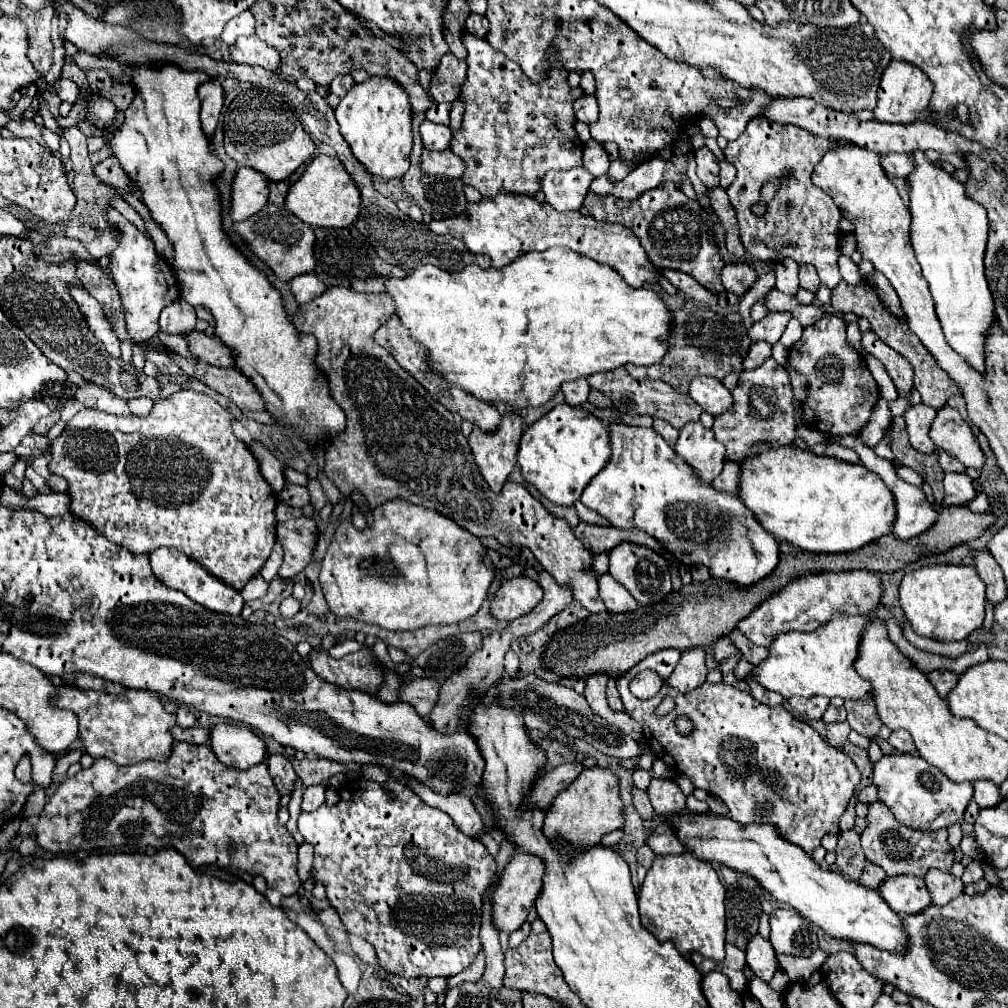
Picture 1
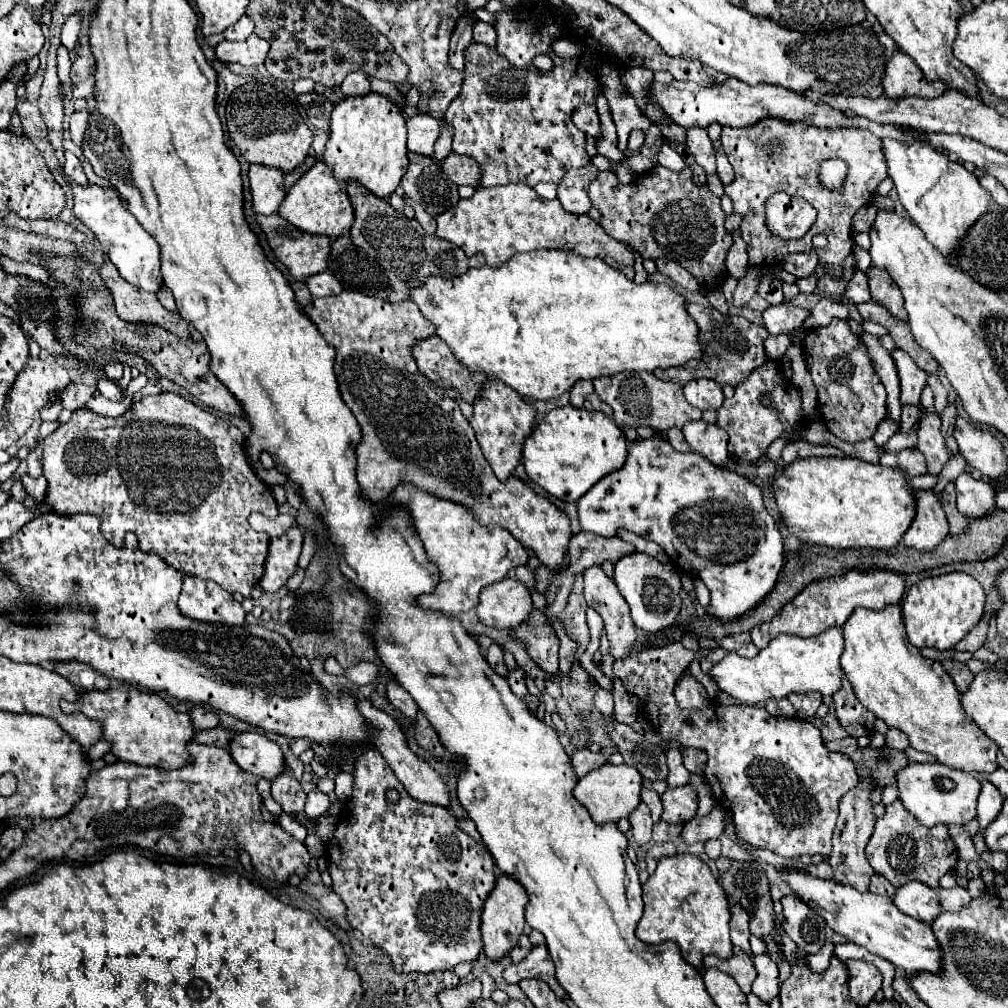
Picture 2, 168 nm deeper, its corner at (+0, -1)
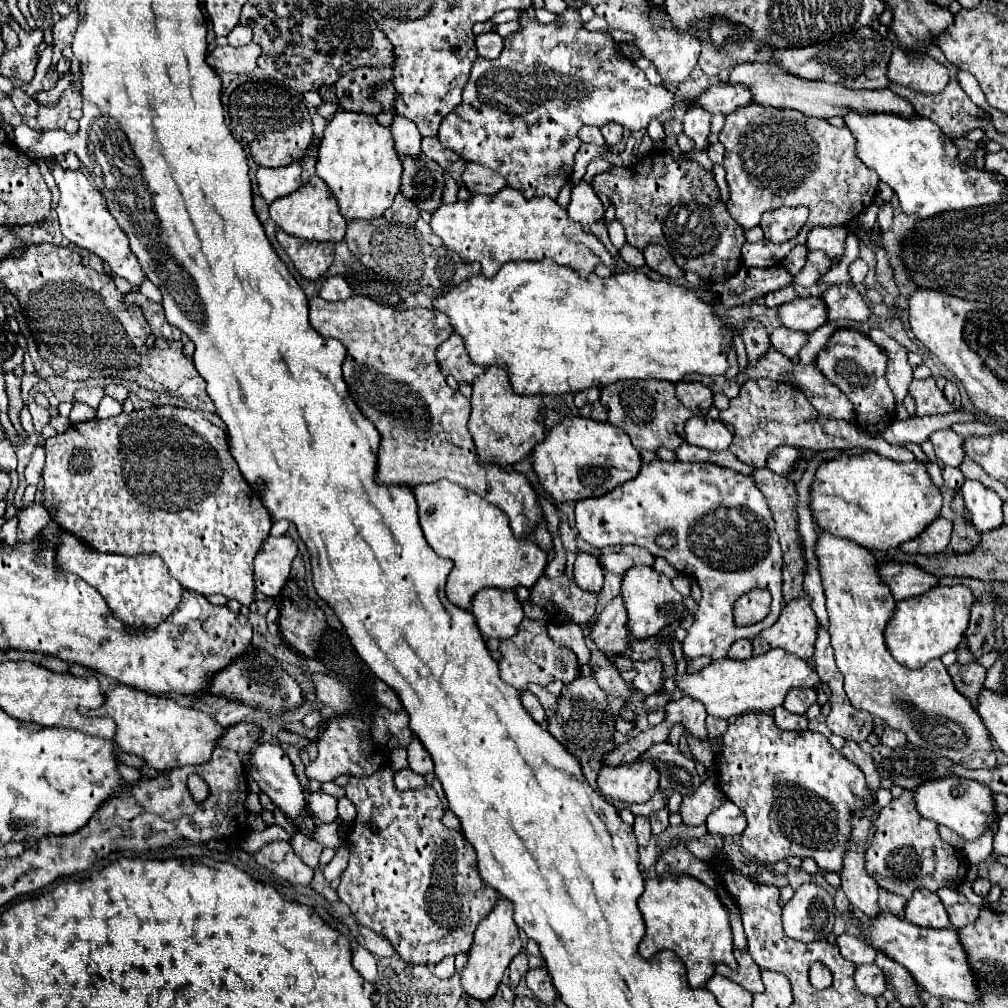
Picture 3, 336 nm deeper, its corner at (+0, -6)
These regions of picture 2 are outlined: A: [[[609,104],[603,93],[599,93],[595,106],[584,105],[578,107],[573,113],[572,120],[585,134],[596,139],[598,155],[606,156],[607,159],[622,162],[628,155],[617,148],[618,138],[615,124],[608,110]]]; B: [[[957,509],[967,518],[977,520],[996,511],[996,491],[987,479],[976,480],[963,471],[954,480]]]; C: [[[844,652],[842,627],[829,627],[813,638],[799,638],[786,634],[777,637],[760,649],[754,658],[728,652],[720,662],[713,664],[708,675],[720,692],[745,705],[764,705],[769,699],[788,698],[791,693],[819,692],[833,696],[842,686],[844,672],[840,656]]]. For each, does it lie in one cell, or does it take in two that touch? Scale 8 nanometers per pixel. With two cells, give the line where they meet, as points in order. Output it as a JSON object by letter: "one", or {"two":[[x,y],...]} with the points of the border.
{"A":{"two":[[595,105],[600,123],[600,131],[596,139]]},"B":"one","C":"one"}

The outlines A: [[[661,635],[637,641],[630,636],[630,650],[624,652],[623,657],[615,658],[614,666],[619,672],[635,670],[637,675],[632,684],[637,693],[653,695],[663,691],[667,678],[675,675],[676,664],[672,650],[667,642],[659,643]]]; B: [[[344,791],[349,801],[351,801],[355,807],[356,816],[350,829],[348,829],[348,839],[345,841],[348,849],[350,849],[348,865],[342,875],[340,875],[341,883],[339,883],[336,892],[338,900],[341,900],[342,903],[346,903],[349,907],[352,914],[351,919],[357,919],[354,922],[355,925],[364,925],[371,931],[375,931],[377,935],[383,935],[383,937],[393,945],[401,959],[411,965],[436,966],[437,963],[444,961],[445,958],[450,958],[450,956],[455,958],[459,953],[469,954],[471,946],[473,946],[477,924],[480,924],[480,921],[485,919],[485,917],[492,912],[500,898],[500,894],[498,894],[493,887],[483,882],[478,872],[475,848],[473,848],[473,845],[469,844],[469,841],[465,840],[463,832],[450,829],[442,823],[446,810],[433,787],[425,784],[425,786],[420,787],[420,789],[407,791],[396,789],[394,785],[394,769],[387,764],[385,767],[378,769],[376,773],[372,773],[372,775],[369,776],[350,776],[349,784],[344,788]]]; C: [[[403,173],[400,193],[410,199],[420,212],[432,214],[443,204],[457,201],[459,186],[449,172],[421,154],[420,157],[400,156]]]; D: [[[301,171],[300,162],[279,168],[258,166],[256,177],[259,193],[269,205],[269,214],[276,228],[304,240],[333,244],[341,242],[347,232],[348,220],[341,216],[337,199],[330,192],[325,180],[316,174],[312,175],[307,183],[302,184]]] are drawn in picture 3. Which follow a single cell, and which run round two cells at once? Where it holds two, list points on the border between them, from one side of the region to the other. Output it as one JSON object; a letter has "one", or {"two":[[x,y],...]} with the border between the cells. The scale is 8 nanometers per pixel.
{"A":{"two":[[623,657],[657,659],[661,664],[661,675],[665,679]]},"B":"one","C":{"two":[[444,172],[444,186],[441,198],[444,203]]},"D":{"two":[[301,183],[295,190],[276,198],[270,205]]}}

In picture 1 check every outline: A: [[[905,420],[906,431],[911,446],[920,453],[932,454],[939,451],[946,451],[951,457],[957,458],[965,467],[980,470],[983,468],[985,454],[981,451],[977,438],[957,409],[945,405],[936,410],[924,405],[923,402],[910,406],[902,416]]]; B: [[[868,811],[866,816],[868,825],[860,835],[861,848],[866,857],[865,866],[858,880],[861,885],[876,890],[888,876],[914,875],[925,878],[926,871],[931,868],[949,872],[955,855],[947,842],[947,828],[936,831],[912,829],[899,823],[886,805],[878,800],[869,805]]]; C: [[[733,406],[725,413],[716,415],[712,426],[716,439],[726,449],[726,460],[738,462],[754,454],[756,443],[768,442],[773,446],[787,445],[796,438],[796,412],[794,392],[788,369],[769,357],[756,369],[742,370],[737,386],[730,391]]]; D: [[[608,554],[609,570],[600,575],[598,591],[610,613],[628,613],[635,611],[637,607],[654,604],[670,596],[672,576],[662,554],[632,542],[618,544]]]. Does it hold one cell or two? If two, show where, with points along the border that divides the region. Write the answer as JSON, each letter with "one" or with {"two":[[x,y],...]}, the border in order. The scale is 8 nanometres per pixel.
{"A":{"two":[[937,410],[930,422],[927,433],[936,450]]},"B":{"two":[[866,860],[868,859],[878,864],[887,876]]},"C":"one","D":{"two":[[608,571],[630,593],[639,606]]}}

